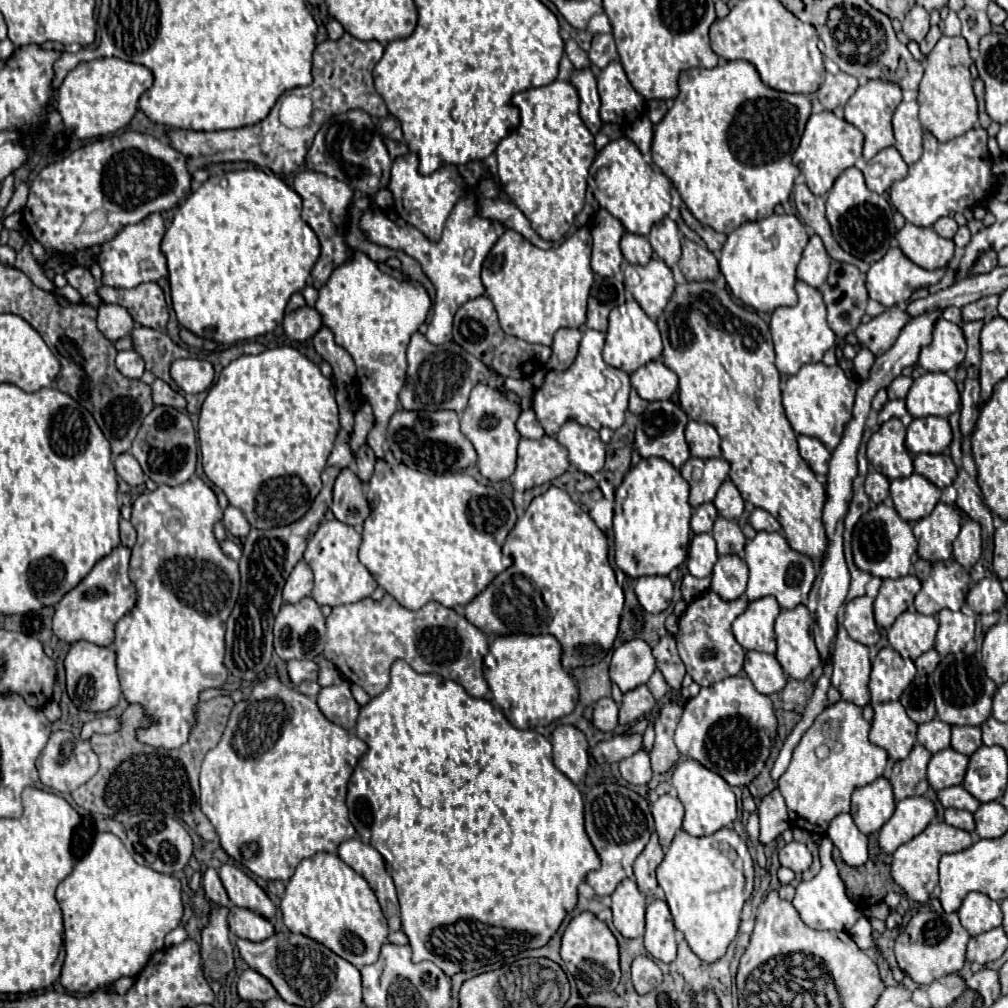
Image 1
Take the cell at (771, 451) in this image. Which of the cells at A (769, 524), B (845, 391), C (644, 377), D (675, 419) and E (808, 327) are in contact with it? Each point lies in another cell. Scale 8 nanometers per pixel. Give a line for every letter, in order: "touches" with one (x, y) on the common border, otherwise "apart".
A: touches (770, 514)
B: touches (785, 411)
C: touches (673, 372)
D: touches (684, 411)
E: touches (774, 350)

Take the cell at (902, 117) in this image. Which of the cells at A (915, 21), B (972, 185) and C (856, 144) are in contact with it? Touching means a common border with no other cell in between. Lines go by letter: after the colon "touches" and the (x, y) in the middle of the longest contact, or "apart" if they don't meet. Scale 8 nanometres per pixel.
A: apart
B: touches (922, 150)
C: apart

